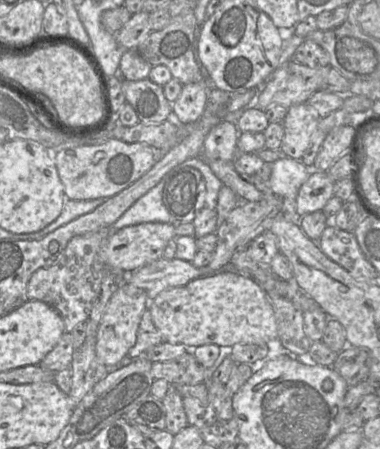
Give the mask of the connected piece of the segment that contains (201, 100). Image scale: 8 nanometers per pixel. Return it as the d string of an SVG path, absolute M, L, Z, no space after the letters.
M185 84L179 97L172 103L172 111L183 124L194 124L202 116L207 103L204 85Z

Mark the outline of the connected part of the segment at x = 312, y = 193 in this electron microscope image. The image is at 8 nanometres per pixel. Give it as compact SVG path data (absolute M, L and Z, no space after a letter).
M312 172L299 189L296 197L296 213L299 217L322 211L334 196L334 181L327 172Z

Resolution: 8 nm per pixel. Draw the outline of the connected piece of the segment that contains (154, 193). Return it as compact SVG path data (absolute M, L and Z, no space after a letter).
M164 177L145 195L139 198L126 212L110 226L109 236L123 227L143 223L165 223L174 227L180 225L165 208L162 201Z

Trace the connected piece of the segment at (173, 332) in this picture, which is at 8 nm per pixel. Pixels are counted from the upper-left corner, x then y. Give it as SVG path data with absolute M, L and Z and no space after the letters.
M237 271L205 274L185 286L162 292L149 301L147 307L163 341L170 344L232 347L236 344L268 343L278 337L274 310L267 294L251 277L244 277Z

